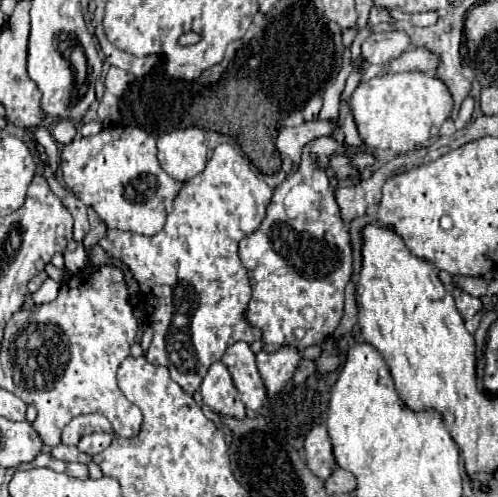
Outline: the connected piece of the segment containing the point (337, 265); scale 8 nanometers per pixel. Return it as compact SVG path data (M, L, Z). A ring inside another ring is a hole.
M319 137L319 139L313 139L311 143L307 143L307 147L303 147L299 171L293 173L291 177L287 177L275 189L271 205L267 207L267 217L263 219L259 229L239 243L239 257L241 257L241 263L245 265L245 269L249 271L249 281L253 287L253 297L251 297L249 309L247 309L247 321L263 331L263 343L265 343L263 349L267 353L273 353L283 345L293 345L301 351L309 345L321 343L337 329L337 325L343 317L343 289L349 283L351 273L353 273L353 255L351 255L347 227L343 225L335 197L329 191L329 177L319 167L319 165L323 165L323 159L327 163L331 153L335 153L339 149L341 147L331 137ZM301 183L309 183L317 193L321 193L323 203L321 203L319 219L309 219L305 215L289 219L285 215L283 199L293 185L301 185Z

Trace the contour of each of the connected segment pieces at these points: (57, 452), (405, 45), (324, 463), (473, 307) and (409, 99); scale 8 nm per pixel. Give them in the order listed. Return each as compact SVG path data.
M57 445L51 455L55 459L61 459L61 461L79 461L81 459L81 451L75 447L75 445Z
M393 29L383 33L371 33L363 45L361 53L367 63L389 63L391 59L399 57L403 51L409 49L409 35L405 31Z
M325 425L313 427L307 433L307 437L305 437L305 451L307 451L307 465L309 465L309 469L317 477L329 479L331 473L335 471L337 463L335 463L335 457L333 457L333 449L331 449Z
M455 287L455 289L453 289L453 297L455 297L457 309L461 311L463 319L473 317L473 315L481 309L481 301L479 301L477 297L473 297L473 295L465 293L465 291L463 291L463 289L459 289L459 287Z
M407 71L377 75L359 83L351 95L349 107L367 149L391 149L395 153L407 153L439 133L443 121L451 115L453 99L447 85L435 75Z

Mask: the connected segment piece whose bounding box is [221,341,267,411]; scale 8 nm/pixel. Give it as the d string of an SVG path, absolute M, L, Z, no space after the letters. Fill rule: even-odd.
M237 341L225 351L221 361L227 365L245 407L251 411L259 411L267 399L267 389L255 365L255 353L251 351L249 343Z

